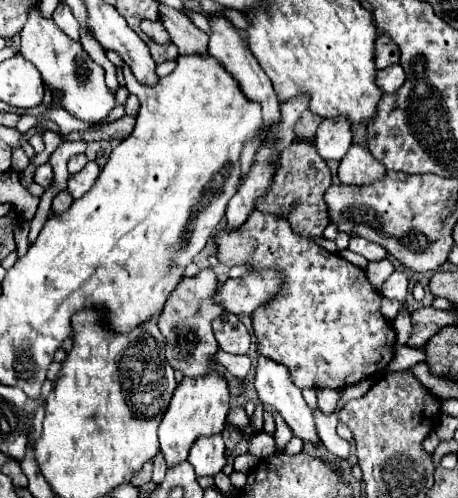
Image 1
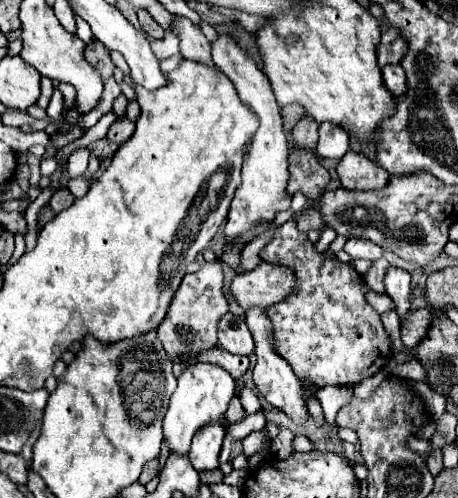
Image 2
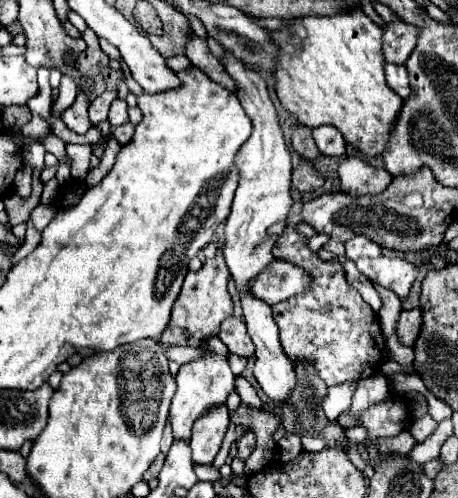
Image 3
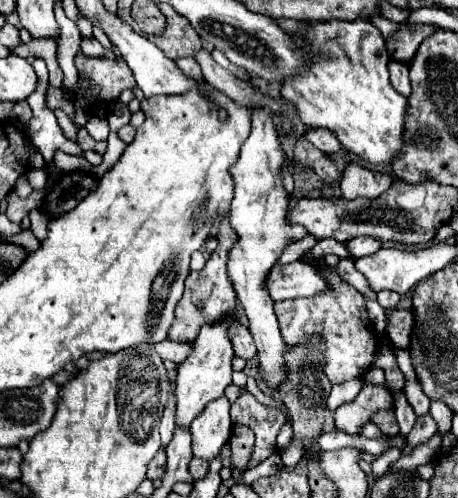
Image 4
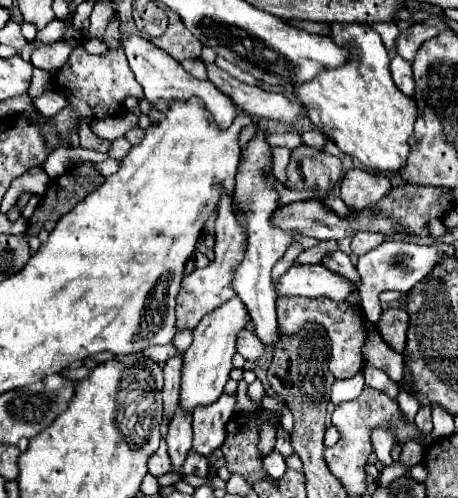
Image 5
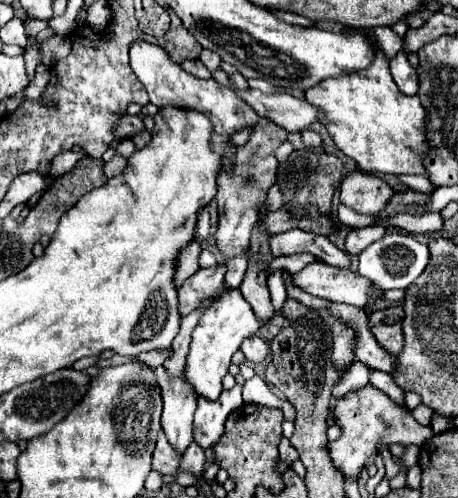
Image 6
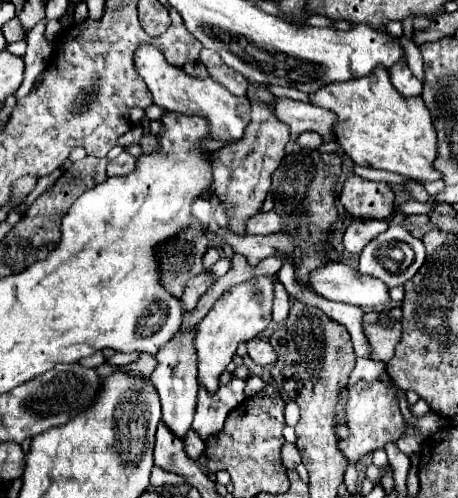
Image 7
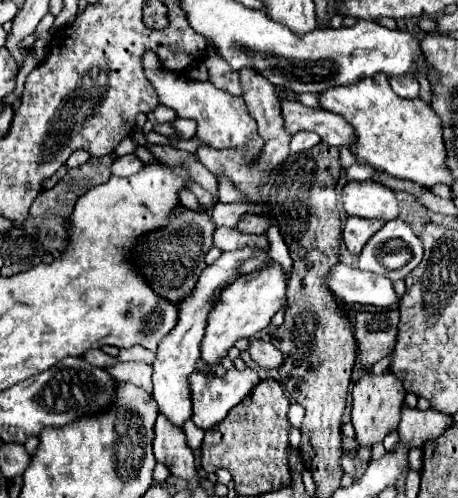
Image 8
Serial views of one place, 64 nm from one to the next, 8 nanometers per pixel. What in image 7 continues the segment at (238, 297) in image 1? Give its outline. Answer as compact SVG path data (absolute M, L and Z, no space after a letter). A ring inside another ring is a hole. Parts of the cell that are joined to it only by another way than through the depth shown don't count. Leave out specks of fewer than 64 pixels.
M328 262L310 274L310 288L312 292L320 294L322 298L354 304L360 308L384 304L390 300L388 286L374 276L358 274L350 266L342 262Z

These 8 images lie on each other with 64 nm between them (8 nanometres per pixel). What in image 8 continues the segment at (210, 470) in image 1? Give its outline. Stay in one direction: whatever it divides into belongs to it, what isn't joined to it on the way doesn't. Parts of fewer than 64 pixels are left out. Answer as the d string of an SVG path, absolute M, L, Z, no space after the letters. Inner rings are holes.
M246 368L246 370L228 370L224 378L216 378L216 376L206 376L202 372L194 372L190 376L190 388L192 388L192 402L194 402L194 414L192 414L192 422L200 428L200 430L212 430L214 424L220 424L220 420L226 418L226 414L244 400L244 396L248 396L248 392L252 392L252 388L260 382L256 370Z

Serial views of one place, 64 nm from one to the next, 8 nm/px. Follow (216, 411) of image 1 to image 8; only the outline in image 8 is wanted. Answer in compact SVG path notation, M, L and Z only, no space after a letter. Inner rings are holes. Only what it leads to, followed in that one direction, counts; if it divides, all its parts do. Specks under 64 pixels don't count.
M276 262L264 270L250 272L232 282L228 288L224 288L224 292L212 306L212 314L208 314L204 340L200 342L200 358L210 366L208 370L204 370L204 374L214 374L212 366L220 364L220 360L228 356L234 342L240 338L250 338L256 332L264 330L270 324L272 316L284 304L286 304L286 278L280 264Z

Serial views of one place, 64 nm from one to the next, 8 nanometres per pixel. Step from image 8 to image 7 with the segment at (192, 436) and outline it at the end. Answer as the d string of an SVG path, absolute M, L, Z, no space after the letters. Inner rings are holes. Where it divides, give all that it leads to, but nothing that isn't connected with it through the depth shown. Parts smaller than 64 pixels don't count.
M194 430L188 432L188 436L186 436L186 440L184 440L184 448L186 448L188 458L194 460L194 462L204 454L204 442L200 440L200 436L198 436Z

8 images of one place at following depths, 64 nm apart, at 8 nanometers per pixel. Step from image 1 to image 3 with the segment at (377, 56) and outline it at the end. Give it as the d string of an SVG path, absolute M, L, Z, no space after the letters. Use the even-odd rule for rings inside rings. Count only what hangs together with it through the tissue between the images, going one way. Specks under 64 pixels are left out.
M400 20L388 22L382 36L384 60L392 64L404 64L404 60L408 60L408 56L416 46L416 40L418 40L416 32L418 32L416 26L404 24Z

